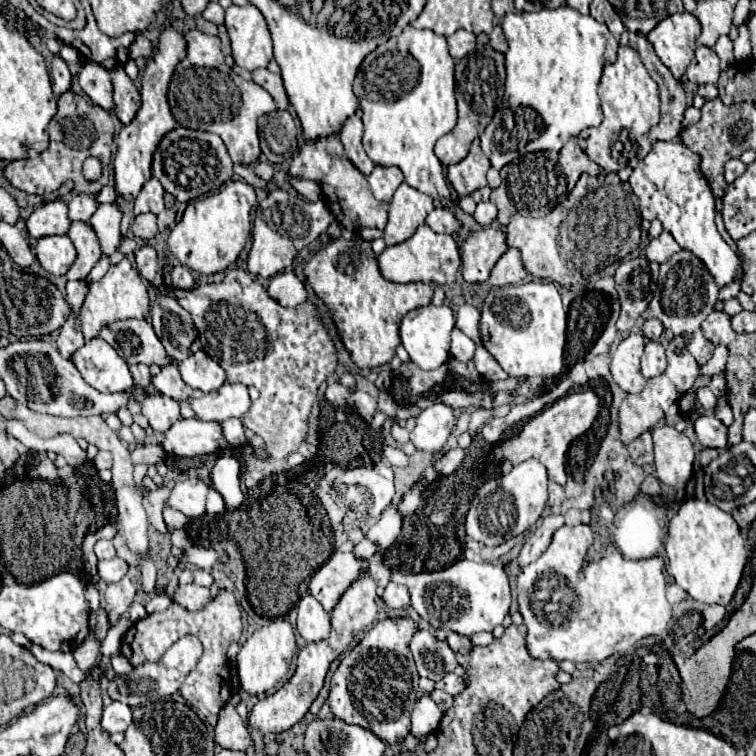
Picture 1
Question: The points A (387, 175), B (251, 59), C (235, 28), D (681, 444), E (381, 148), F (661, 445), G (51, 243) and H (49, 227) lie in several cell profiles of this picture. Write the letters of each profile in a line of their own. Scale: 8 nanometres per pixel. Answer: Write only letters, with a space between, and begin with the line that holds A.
A
B C
D F
E
G
H

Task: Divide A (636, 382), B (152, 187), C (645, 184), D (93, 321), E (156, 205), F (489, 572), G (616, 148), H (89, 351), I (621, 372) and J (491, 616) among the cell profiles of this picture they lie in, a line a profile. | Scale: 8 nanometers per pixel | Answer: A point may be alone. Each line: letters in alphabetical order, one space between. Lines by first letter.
A I
B E
C
D
F J
G
H

